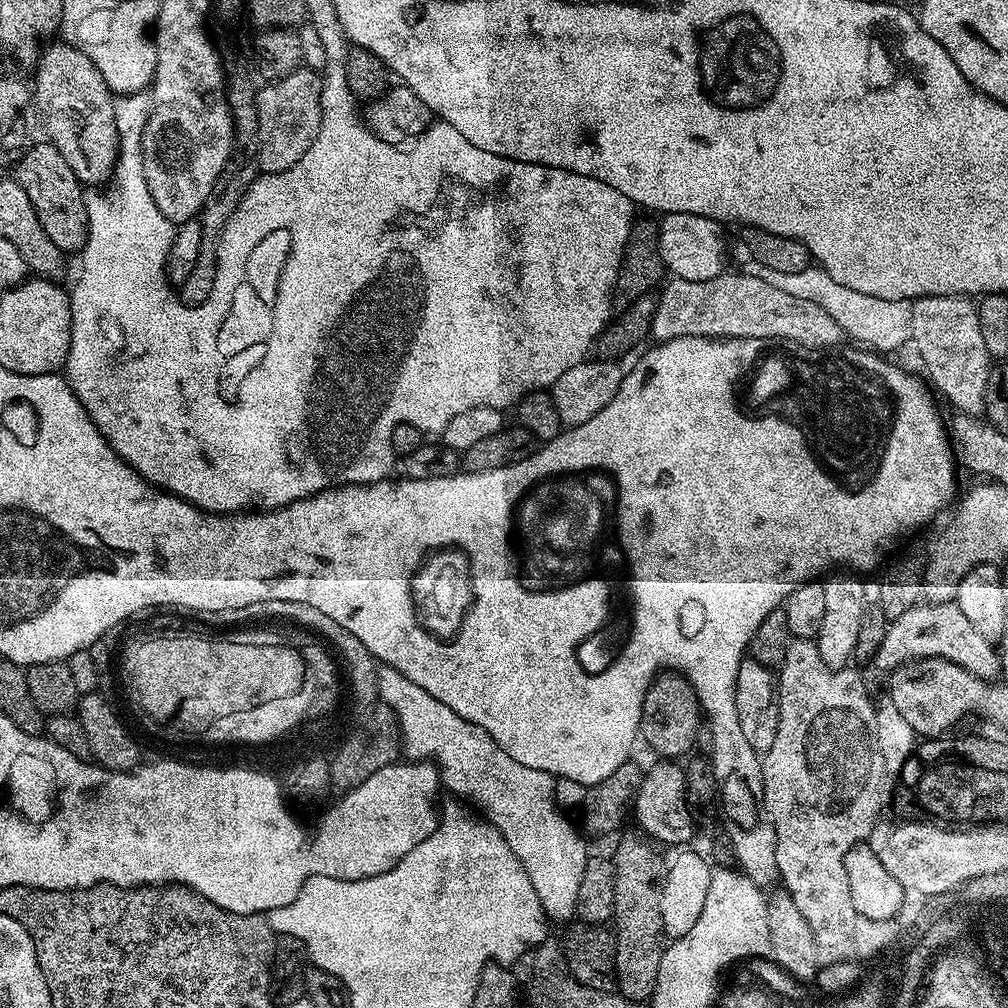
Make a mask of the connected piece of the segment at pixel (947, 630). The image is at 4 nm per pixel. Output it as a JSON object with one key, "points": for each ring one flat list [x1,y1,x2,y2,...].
{"points":[[921,602,915,604,910,610,906,610,906,614,902,614,902,618,891,621,886,630,886,634,882,638,882,642,878,646,874,657,874,663,885,670,893,670,900,664,905,664,911,660,920,659,946,659,958,666,964,667,970,674,976,675,983,680,995,681,996,676,1000,672,1000,656,995,652,993,641,982,638,982,634,978,634,977,628,972,625,966,618,966,614,962,614,962,610,958,610,958,606,954,602]]}

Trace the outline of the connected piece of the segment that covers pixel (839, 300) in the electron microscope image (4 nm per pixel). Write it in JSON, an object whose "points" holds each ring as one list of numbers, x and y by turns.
{"points":[[748,258,745,261,742,268,747,275,762,278,762,282,770,282,770,286,778,286,782,290,786,290,786,294,794,294,794,298,806,298,810,302,815,302,817,306,822,306,822,310,826,310,826,314,830,314,830,318,834,318,834,322,838,322,841,333,847,339,849,336,850,339,857,340,860,343,857,345,867,346,880,354,892,354,888,352,902,347,904,343,907,345,911,339,912,306,907,300,870,298,870,294,858,294,858,290,850,290,850,286,838,286,838,282,834,282,834,278,830,278,830,274,819,266,809,266,799,274,778,274,778,270,770,270,770,266,762,266,762,262,757,260]]}

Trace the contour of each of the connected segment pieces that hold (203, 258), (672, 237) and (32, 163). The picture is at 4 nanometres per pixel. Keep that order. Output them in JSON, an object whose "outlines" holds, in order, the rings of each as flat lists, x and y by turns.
{"outlines":[[[240,150,233,151,232,157,226,162,222,174,214,182,210,194,204,203,204,211,198,219,201,224,201,245,198,249,198,260,190,276,178,285,178,299,189,306,195,306,206,302,216,285,216,245,220,243,220,232,226,226,226,222,234,214,234,210,243,202,244,195,250,190,250,186,256,181,258,175,257,165,253,157]],[[669,212,659,217,658,227,660,229,658,238,660,257,665,269,675,279,706,282,710,278,724,275,726,271,724,259,728,256,728,248,724,245,725,229,719,220,702,218,694,214]],[[49,142,42,144,33,143,17,159,14,179,26,190,30,198,30,206,38,214,38,222,42,230,58,246,58,250,65,254,79,253,83,249,87,238,87,214,84,209,84,197,82,195,82,184,76,179,66,159]]]}

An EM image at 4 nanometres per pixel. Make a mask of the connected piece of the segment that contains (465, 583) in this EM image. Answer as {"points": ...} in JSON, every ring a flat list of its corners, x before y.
{"points":[[447,540,445,544,427,544,424,552,416,556,416,564,412,564,412,572,408,572,408,608,412,608,412,620,416,620,416,628,432,640,432,644,450,647,450,642,459,642,464,636,462,626,469,608,472,607,472,552,464,548,464,544,456,540]]}

